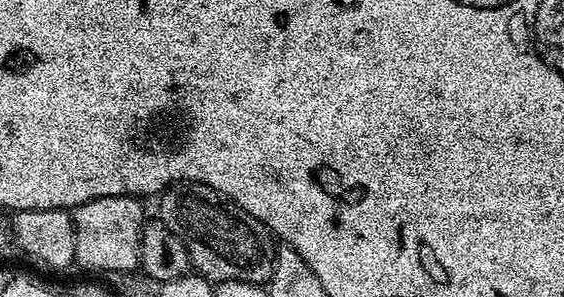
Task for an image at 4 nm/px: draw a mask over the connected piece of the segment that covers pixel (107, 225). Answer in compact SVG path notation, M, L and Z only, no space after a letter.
M103 196L72 211L75 228L75 262L85 270L102 270L117 274L120 270L137 270L141 260L141 229L147 215L142 199L131 196Z

